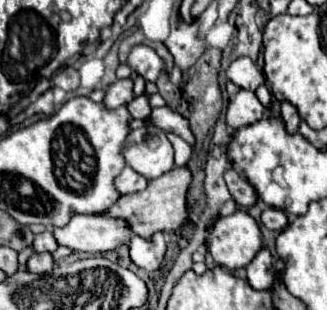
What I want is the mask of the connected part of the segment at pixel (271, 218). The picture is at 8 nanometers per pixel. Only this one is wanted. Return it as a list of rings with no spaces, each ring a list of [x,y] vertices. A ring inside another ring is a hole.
[[[267,208],[263,214],[261,214],[261,224],[269,230],[283,230],[287,226],[287,216],[283,210],[277,210],[277,208]]]

